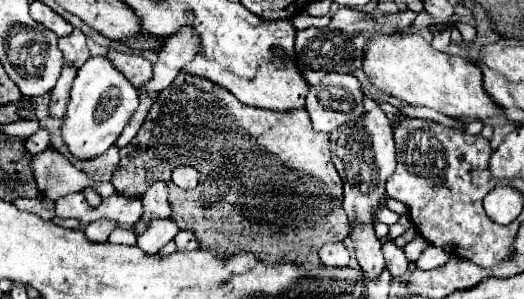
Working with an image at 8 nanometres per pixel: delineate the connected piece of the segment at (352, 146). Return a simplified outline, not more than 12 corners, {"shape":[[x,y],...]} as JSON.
{"shape":[[365,97],[363,115],[331,131],[343,209],[375,223],[395,169],[387,115]]}

